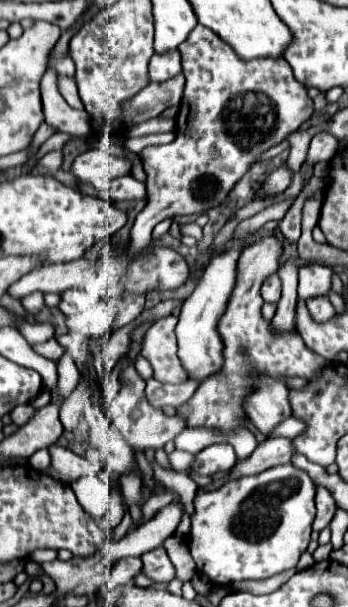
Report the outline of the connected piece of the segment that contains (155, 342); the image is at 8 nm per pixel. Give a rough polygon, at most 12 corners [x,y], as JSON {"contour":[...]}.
{"contour":[[174,315],[158,319],[142,341],[142,357],[160,383],[188,375],[176,355]]}

